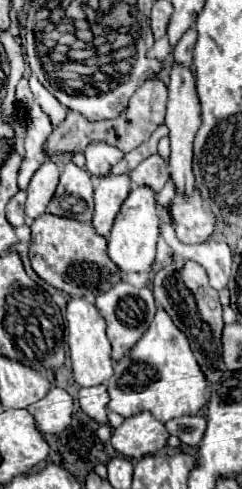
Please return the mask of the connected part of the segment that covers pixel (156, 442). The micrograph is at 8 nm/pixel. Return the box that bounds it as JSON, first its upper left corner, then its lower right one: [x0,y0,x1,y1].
[111,411,169,459]

